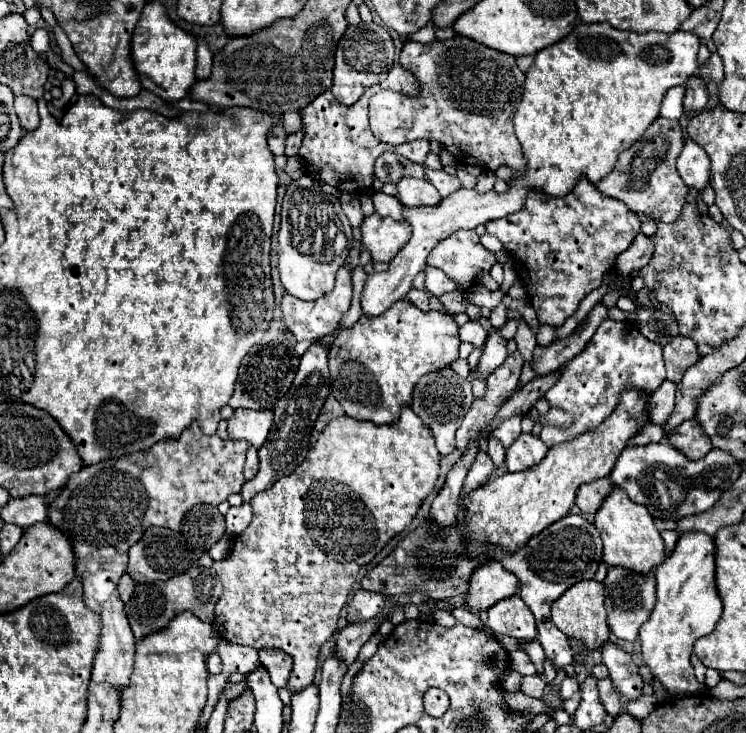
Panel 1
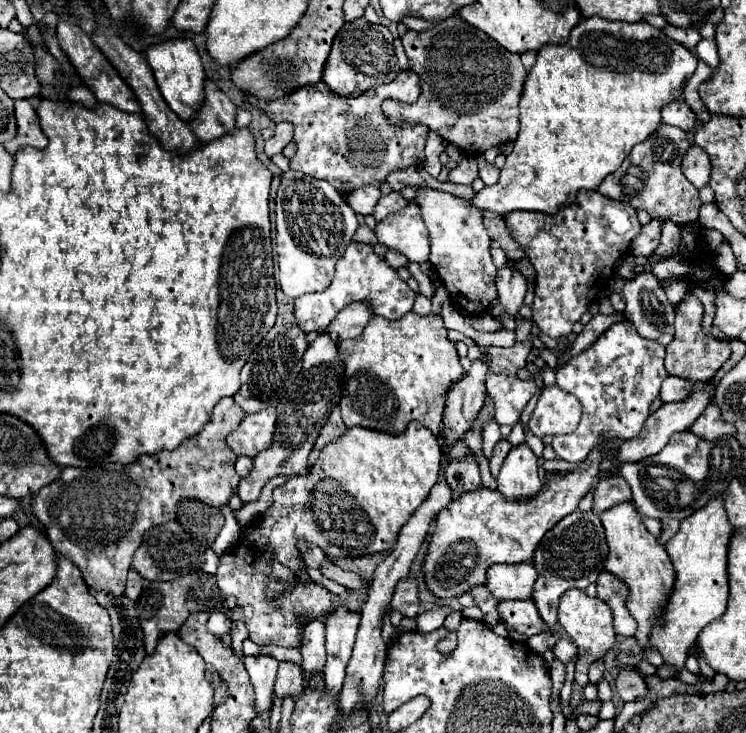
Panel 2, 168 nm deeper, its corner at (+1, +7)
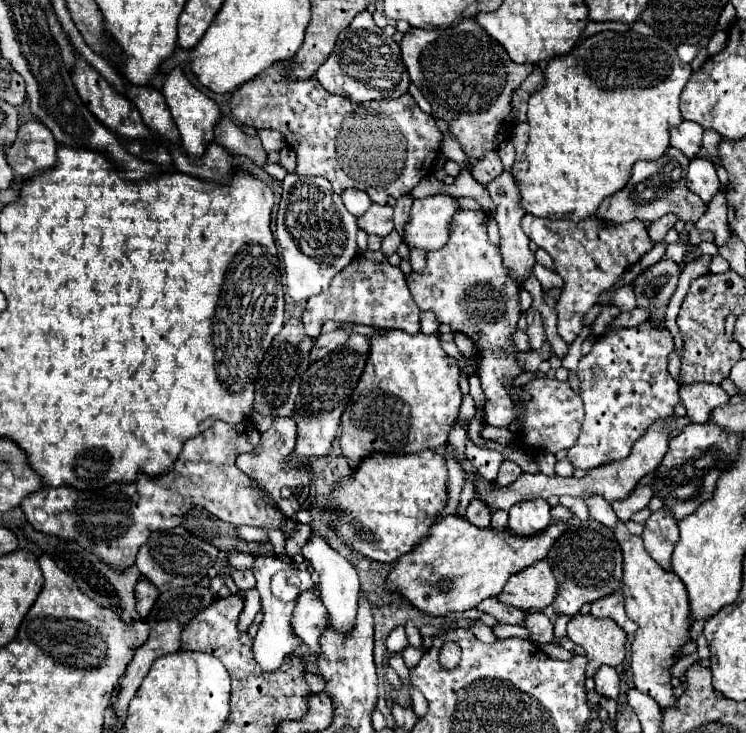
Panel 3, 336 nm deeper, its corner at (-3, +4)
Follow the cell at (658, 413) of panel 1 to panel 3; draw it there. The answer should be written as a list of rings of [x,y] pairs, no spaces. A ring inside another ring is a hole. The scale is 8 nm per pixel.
[[[696,382],[690,386],[680,388],[680,398],[682,404],[688,410],[688,418],[692,422],[708,422],[710,412],[718,406],[724,406],[730,396],[718,386],[718,384],[708,384],[708,382]]]

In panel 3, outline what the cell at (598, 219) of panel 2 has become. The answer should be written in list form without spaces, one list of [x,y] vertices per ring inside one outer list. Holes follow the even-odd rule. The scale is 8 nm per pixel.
[[[526,214],[522,218],[522,230],[532,242],[536,242],[538,248],[544,248],[552,256],[556,272],[566,282],[560,300],[556,304],[558,334],[566,340],[566,344],[572,344],[574,338],[580,334],[582,318],[596,304],[598,296],[610,290],[622,278],[622,274],[654,246],[654,242],[646,232],[644,222],[640,220],[608,226],[600,224],[600,220],[596,220],[594,216],[582,222],[572,222],[572,220],[536,218]]]

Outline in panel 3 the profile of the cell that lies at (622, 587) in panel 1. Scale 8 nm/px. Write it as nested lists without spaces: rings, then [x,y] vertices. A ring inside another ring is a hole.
[[[616,592],[616,594],[610,594],[606,598],[600,598],[592,604],[590,608],[590,614],[594,618],[612,618],[626,634],[634,634],[636,632],[636,622],[628,618],[626,610],[624,610],[624,596],[622,592]]]

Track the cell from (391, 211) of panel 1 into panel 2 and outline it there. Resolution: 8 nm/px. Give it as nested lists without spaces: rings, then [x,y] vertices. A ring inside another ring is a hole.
[[[368,185],[368,187],[362,187],[362,189],[352,191],[352,193],[346,197],[346,201],[348,201],[348,205],[350,205],[356,213],[368,215],[368,213],[374,211],[374,205],[376,205],[376,201],[378,201],[380,197],[382,197],[380,189]]]

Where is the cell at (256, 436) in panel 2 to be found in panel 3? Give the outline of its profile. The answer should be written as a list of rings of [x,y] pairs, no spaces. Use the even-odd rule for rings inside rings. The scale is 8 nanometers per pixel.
[[[276,418],[272,428],[262,434],[260,446],[254,452],[242,454],[236,460],[238,468],[244,474],[248,474],[250,480],[254,480],[264,492],[268,492],[276,508],[288,518],[296,518],[296,512],[300,510],[300,500],[296,492],[302,492],[306,486],[314,482],[314,472],[310,464],[288,464],[288,456],[292,454],[294,446],[296,446],[296,422],[292,418]]]

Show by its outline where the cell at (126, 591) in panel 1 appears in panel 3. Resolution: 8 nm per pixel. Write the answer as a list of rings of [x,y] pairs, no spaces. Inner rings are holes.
[[[144,578],[138,580],[138,584],[136,584],[136,588],[134,588],[134,596],[136,596],[136,612],[138,612],[142,618],[148,616],[148,612],[150,612],[152,606],[156,604],[158,594],[160,594],[160,590],[158,590],[154,584],[150,584],[150,582],[144,580]]]

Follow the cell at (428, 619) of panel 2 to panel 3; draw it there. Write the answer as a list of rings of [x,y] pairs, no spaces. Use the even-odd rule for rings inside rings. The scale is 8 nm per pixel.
[[[408,646],[408,648],[404,650],[404,654],[402,654],[402,658],[404,658],[404,662],[406,662],[406,668],[408,668],[408,670],[412,670],[412,668],[420,662],[420,658],[422,658],[422,654],[424,654],[424,652],[426,652],[424,648],[422,648],[422,650],[414,650],[414,648],[410,648],[410,646]]]

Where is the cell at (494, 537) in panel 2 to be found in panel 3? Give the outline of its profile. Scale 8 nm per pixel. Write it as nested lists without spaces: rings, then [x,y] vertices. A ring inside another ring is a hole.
[[[444,516],[432,526],[432,534],[412,552],[402,556],[386,578],[386,588],[400,594],[414,608],[428,616],[450,616],[476,608],[486,598],[496,598],[512,574],[544,560],[554,540],[566,530],[564,524],[550,524],[548,532],[518,538],[508,530],[480,530],[464,516]]]

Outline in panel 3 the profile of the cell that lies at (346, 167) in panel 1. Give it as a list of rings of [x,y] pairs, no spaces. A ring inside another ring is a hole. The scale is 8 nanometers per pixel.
[[[280,60],[256,76],[252,82],[244,84],[232,94],[230,106],[236,122],[260,128],[276,130],[284,136],[288,146],[296,152],[298,174],[322,176],[332,182],[336,192],[346,188],[362,190],[370,196],[374,204],[386,204],[388,198],[400,198],[410,194],[410,190],[426,176],[432,174],[434,160],[440,152],[442,134],[436,128],[434,116],[424,114],[410,94],[404,94],[396,100],[372,100],[368,104],[352,104],[344,96],[332,96],[324,92],[320,82],[312,76],[306,80],[288,80],[286,70],[292,66],[292,60]]]

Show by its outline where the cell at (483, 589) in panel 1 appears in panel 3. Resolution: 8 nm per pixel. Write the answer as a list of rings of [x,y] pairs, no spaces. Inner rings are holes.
[[[546,560],[536,562],[532,568],[514,574],[504,590],[500,592],[498,600],[520,610],[544,610],[556,598],[558,584],[552,574],[552,568]]]

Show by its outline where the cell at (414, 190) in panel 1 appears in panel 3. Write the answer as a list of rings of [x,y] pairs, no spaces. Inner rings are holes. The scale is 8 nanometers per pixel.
[[[456,212],[450,226],[450,242],[444,248],[427,254],[426,268],[406,276],[412,298],[420,310],[434,312],[442,324],[448,324],[454,332],[466,334],[476,342],[476,376],[480,378],[486,396],[486,420],[492,426],[508,426],[514,420],[514,412],[512,398],[504,390],[502,378],[514,378],[524,372],[516,360],[520,350],[512,344],[512,334],[516,332],[518,318],[522,314],[520,284],[508,276],[500,256],[500,246],[494,246],[488,240],[484,212]]]

